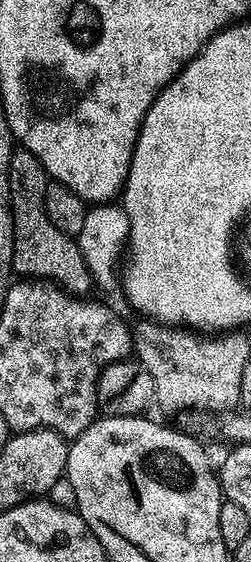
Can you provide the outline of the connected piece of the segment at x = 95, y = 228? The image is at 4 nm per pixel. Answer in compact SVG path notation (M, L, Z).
M112 202L91 205L85 223L82 224L82 231L76 236L82 258L90 268L93 285L97 291L102 292L102 304L108 307L114 316L127 322L133 319L134 311L128 298L124 296L122 274L121 271L118 272L118 266L123 250L125 253L127 249L128 236L129 218L121 205Z

